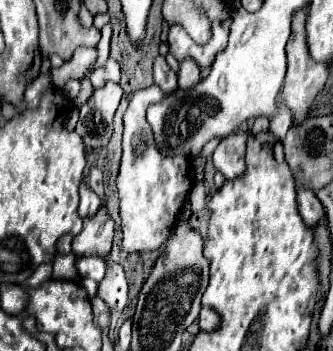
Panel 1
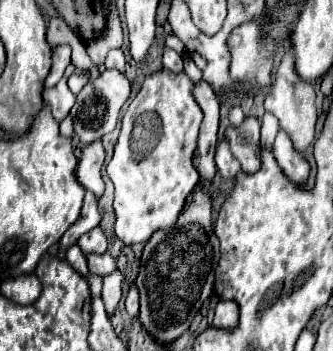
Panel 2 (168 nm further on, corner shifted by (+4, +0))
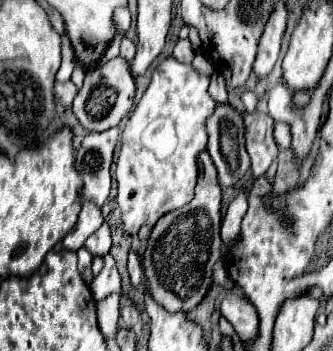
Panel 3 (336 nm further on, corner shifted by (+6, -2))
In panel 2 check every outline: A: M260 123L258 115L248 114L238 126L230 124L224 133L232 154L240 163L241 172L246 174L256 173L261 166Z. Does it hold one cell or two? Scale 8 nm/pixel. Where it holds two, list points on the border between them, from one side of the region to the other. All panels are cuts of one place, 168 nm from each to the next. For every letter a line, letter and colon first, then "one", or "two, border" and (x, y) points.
A: one

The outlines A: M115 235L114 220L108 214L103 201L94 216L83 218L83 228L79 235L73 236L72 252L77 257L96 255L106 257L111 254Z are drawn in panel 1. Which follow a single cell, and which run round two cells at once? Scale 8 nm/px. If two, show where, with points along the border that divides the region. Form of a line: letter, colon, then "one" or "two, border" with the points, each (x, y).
A: one

